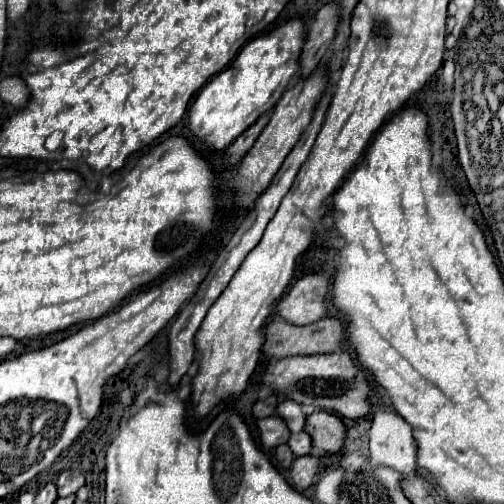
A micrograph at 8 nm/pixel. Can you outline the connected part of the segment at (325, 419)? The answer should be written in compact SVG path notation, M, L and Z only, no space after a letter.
M326 410L310 414L304 430L312 436L312 444L328 454L338 454L346 442L344 422Z

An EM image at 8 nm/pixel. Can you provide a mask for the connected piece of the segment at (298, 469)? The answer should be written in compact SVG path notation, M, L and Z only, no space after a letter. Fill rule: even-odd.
M306 454L304 458L296 458L292 464L292 482L296 490L308 490L320 474L320 466L322 466L320 456Z

